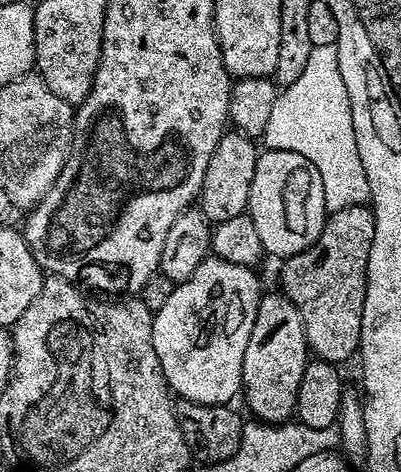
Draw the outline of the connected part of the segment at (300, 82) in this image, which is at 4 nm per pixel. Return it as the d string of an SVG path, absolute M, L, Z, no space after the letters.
M316 45L312 53L308 53L308 62L304 65L304 73L292 81L292 85L281 88L272 105L272 113L268 117L268 129L264 129L261 142L271 151L284 149L292 153L300 153L312 165L316 165L316 173L320 173L320 181L324 185L324 201L327 212L363 206L370 198L368 177L364 173L364 165L360 161L360 153L356 149L356 133L352 125L352 105L348 97L348 89L344 86L344 77L340 77L340 57L335 45Z

